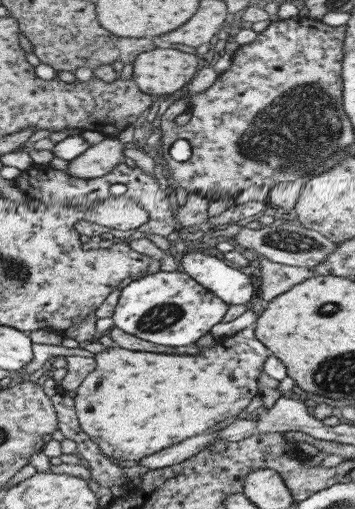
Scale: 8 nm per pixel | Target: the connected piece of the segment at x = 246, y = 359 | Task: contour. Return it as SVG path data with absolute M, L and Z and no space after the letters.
M255 325L248 326L243 331L226 338L220 338L215 341L215 345L209 348L200 348L200 352L195 355L161 355L161 353L153 353L146 351L135 351L120 347L110 347L105 351L101 351L94 356L96 366L94 370L87 375L76 389L74 398L75 411L78 417L81 429L99 446L99 449L107 456L123 461L140 461L144 457L157 453L161 449L167 449L175 443L181 443L189 437L202 434L203 432L212 431L222 424L226 424L243 411L249 405L253 397L260 395L259 393L259 377L263 373L264 363L270 356L272 351L261 343L254 332Z

